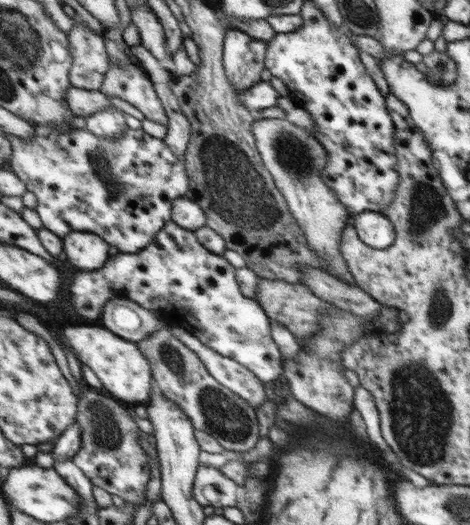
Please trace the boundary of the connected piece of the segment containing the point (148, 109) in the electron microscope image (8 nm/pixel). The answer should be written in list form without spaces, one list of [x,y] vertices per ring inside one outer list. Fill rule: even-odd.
[[[110,57],[111,69],[99,91],[133,104],[150,120],[168,125],[169,118],[155,92],[151,75],[139,62],[122,65]]]

